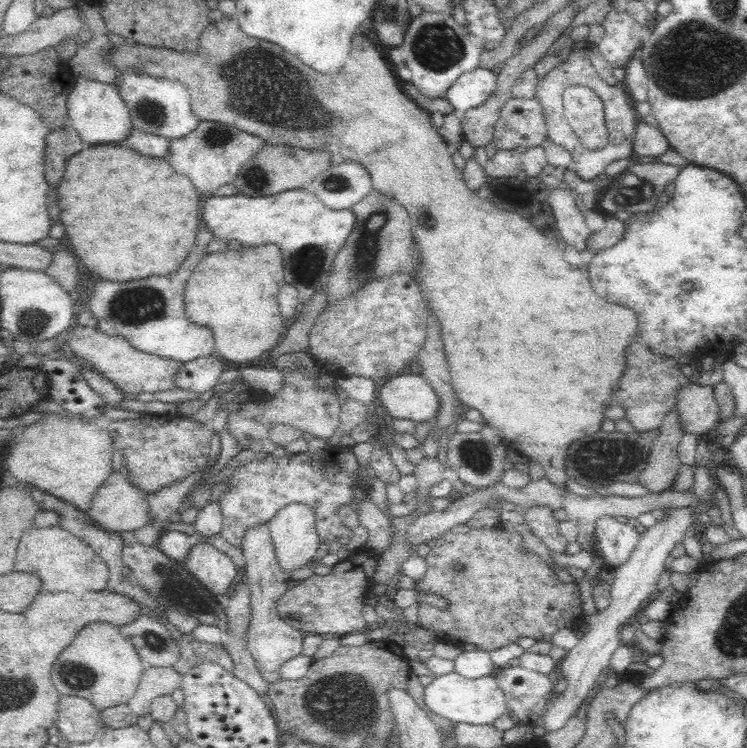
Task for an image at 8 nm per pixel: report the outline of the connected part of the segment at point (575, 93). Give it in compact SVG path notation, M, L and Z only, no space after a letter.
M584 85L564 91L562 98L566 120L582 145L593 151L604 148L609 134L602 99Z

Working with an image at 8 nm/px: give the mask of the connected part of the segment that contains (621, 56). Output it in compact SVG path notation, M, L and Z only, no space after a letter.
M612 8L601 23L605 29L602 40L598 42L600 54L613 68L625 67L639 48L642 26L630 18L629 14Z

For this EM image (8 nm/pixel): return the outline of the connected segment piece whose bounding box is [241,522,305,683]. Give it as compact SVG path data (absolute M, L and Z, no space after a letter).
M268 522L260 523L244 533L241 550L246 560L246 566L241 571L250 584L251 622L246 636L247 650L254 657L260 675L272 683L280 679L277 670L281 664L302 655L302 640L305 633L292 628L278 616L277 602L287 589L287 574L281 570L280 563L274 555Z

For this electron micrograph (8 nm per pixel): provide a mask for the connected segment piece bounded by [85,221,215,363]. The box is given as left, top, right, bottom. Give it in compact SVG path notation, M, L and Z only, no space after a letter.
M201 221L194 246L186 260L167 275L154 275L138 280L110 281L92 277L86 298L88 312L96 318L96 329L108 336L123 336L136 350L163 356L182 363L213 354L213 332L207 326L192 324L184 312L183 292L190 272L206 253L213 234Z

